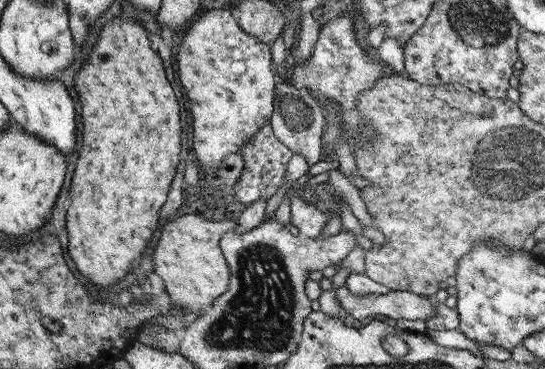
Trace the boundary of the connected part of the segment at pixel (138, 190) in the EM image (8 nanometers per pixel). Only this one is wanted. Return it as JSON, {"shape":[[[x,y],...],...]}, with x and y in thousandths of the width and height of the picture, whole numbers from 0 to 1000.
{"shape":[[[215,49],[189,70],[178,92],[171,141],[141,195],[138,249],[149,282],[149,401],[130,477],[130,553],[119,585],[127,634],[123,688],[156,759],[171,770],[178,791],[193,791],[248,726],[244,715],[255,710],[292,612],[292,564],[303,553],[310,499],[325,466],[336,352],[328,352],[328,287],[317,238],[299,201],[295,163],[281,136],[273,136],[266,81],[244,54]]]}

